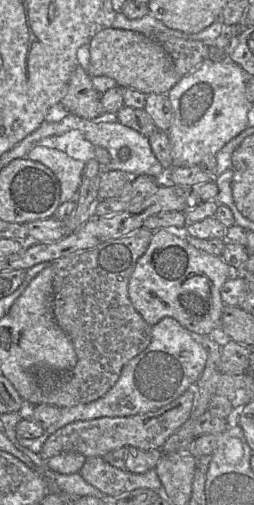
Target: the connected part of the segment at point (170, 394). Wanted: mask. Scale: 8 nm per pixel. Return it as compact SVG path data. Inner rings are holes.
M170 317L161 319L151 327L151 341L145 350L127 362L115 385L99 399L60 409L59 419L36 439L19 438L19 443L39 453L46 440L62 427L75 422L101 417L128 417L156 411L177 399L199 380L207 360L205 348L196 343L190 331Z

